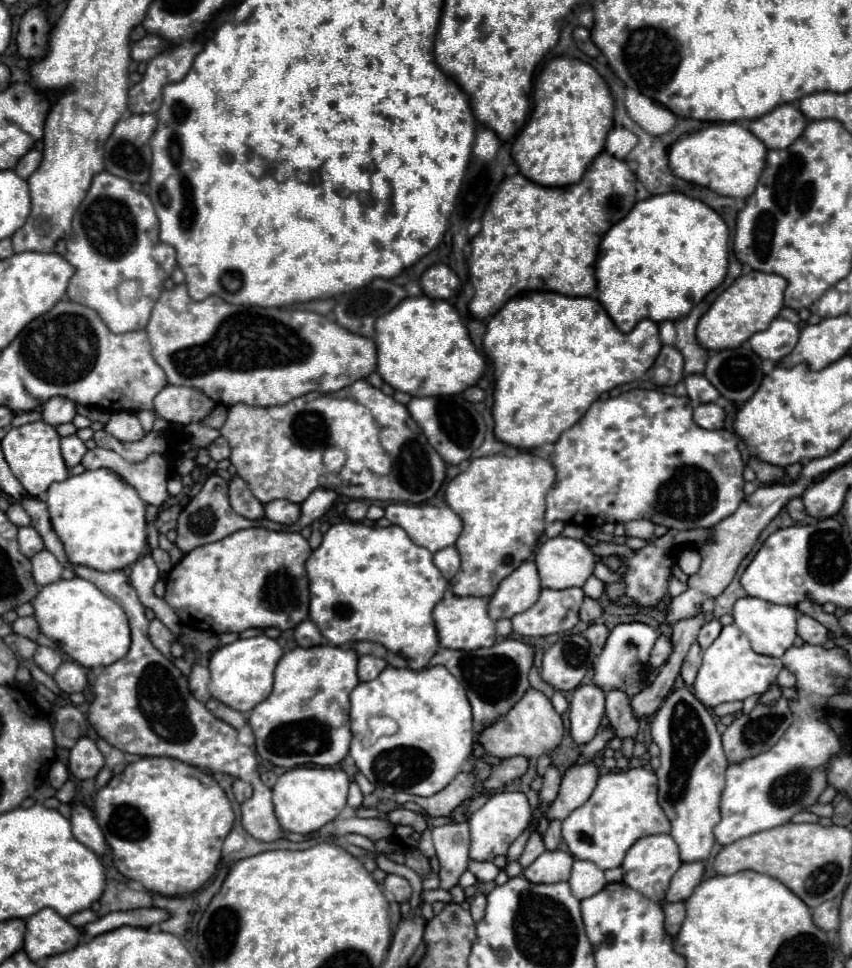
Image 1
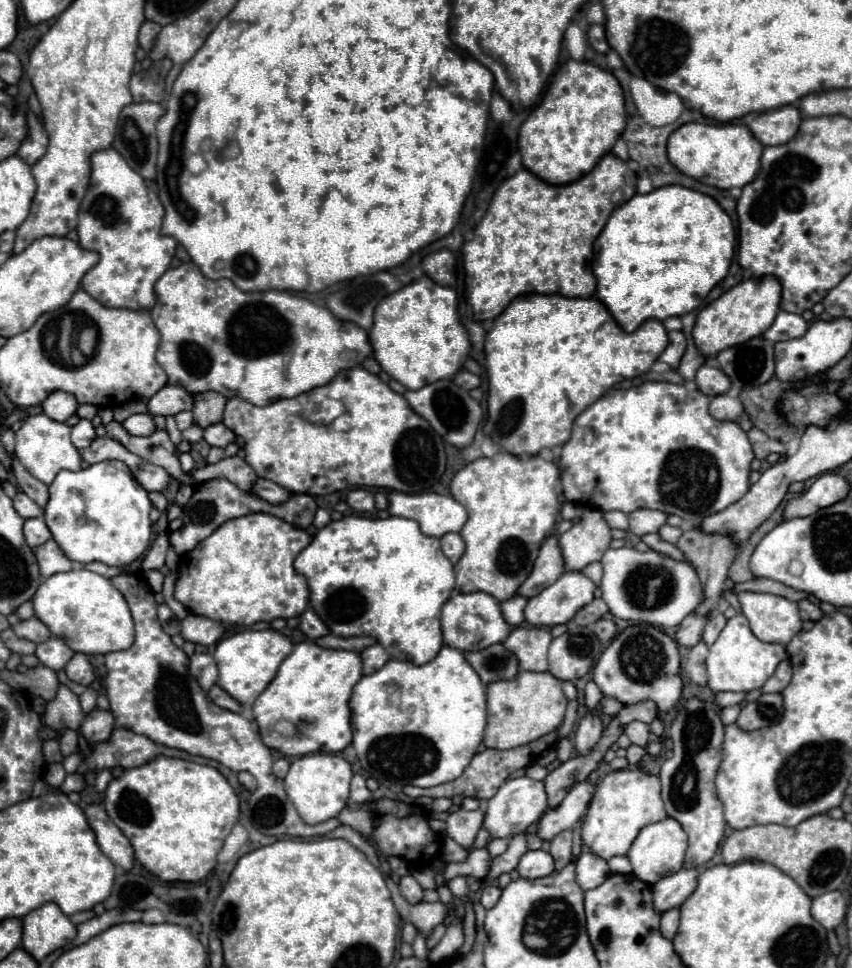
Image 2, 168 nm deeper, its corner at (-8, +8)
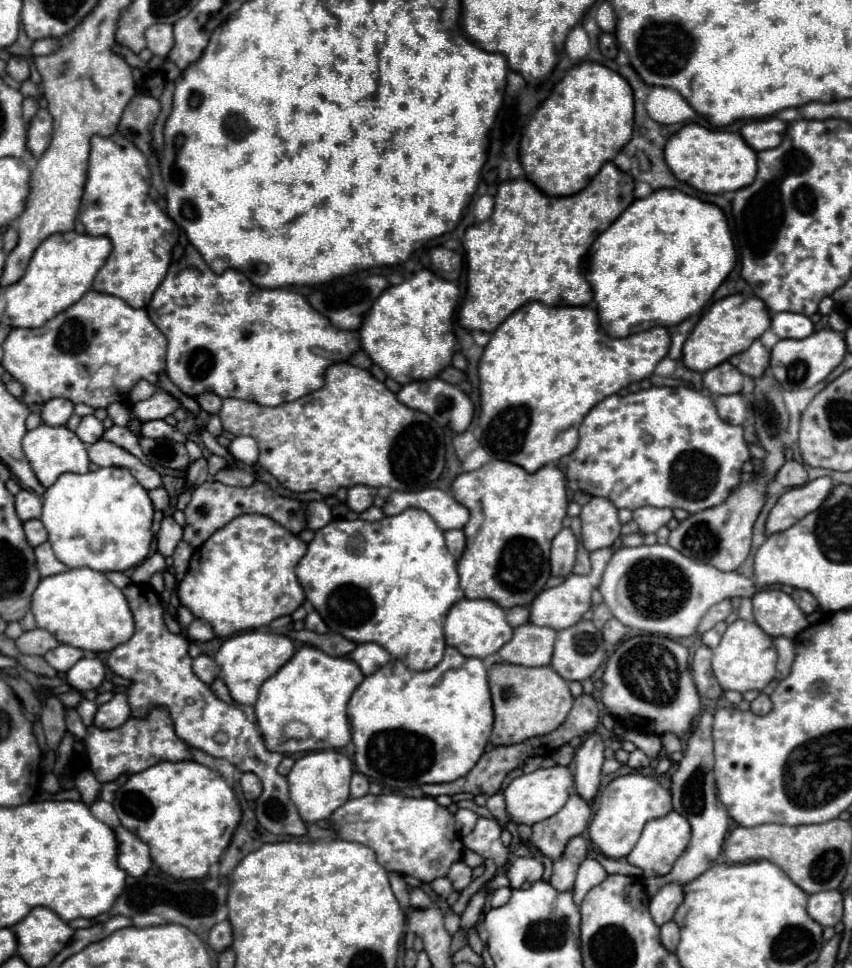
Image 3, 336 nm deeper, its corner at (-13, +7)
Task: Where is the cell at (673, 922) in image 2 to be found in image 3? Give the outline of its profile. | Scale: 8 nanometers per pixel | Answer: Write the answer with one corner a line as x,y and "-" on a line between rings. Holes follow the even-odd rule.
668,922
660,928
660,940
662,940
662,946
668,950
668,952
674,952
676,946
678,946
678,940
680,940
680,934
678,934
678,928
674,922

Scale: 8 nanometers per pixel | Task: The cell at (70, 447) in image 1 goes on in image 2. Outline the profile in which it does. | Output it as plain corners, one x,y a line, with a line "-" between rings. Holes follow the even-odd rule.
81,419
81,421
71,429
71,443
73,443
77,449
89,447
93,439
95,439
95,429
93,429
91,421

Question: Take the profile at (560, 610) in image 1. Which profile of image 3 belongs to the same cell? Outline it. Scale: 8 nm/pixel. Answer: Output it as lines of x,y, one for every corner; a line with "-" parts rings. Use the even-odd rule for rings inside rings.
610,548
596,550
596,552
592,552
592,572
588,576
570,574
560,586
546,588
530,606
530,622
536,624
536,626
548,626
548,628
554,628
554,630
564,630
564,628
570,628
572,624
580,622
584,612
592,606
592,600
590,600
592,590
600,584
602,572
604,572
610,556
612,556

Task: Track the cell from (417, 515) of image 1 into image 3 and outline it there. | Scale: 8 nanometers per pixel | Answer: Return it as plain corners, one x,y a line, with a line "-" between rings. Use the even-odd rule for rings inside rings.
440,488
390,492
386,504
382,506
382,512
386,516
396,516
406,508
426,510
442,530
464,528
464,524
468,522
468,510
462,504
458,504
450,492
444,492

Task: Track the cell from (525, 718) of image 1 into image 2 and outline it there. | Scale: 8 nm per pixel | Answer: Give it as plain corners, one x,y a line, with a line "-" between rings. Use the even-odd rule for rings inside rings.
519,671
511,683
491,683
487,687
487,727
483,743
491,749
513,749
557,731
563,723
567,703
561,681
551,673

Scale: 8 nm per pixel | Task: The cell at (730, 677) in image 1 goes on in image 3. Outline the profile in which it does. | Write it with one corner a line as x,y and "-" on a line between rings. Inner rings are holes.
736,620
728,626
728,630
722,636
722,642
714,648
712,670
722,690
736,690
736,692
758,690
760,692
776,676
776,658
778,654
772,644
772,638
758,624

